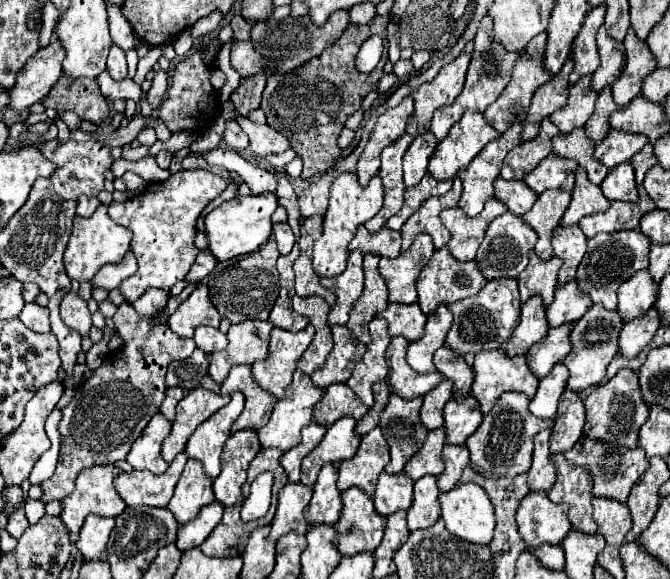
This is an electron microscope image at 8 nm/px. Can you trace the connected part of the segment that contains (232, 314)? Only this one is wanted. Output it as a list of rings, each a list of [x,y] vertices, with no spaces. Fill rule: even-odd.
[[[268,239],[258,251],[240,255],[240,259],[216,263],[214,271],[206,277],[206,285],[210,289],[210,299],[218,313],[226,317],[230,323],[246,321],[246,319],[268,319],[270,309],[274,307],[278,295],[278,271],[276,259],[280,257],[276,249],[276,239]]]

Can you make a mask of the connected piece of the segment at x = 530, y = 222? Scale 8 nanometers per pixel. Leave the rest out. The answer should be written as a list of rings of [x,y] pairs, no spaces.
[[[550,189],[538,195],[538,201],[534,203],[534,207],[522,217],[524,223],[538,233],[534,253],[542,261],[548,261],[552,257],[550,237],[568,205],[570,205],[570,193],[560,191],[560,189]]]

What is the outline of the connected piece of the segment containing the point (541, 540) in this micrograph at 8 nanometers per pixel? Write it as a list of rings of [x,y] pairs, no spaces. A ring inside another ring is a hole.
[[[544,491],[540,493],[528,493],[516,513],[516,521],[518,521],[518,531],[520,537],[524,541],[526,547],[540,547],[540,545],[560,545],[564,541],[564,537],[568,535],[568,531],[572,529],[568,517],[566,517],[568,507],[566,505],[554,505],[548,495]]]

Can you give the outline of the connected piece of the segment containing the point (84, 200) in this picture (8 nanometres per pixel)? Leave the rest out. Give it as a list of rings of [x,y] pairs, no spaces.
[[[82,195],[82,197],[78,199],[78,207],[76,207],[76,211],[78,211],[78,215],[80,215],[80,217],[90,217],[98,205],[100,205],[98,197]]]

